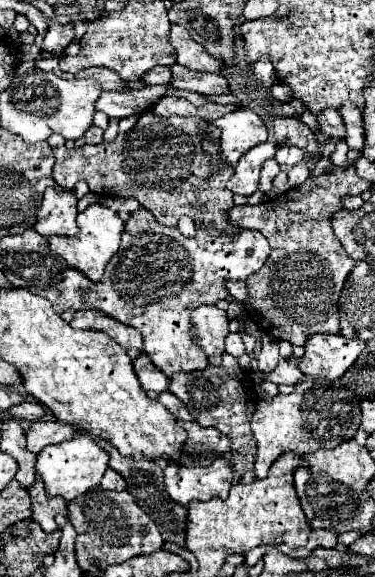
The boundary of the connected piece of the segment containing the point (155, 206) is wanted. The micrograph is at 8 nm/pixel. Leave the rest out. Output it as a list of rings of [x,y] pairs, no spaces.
[[[143,113],[131,131],[117,135],[111,143],[73,149],[65,145],[55,147],[53,179],[65,189],[71,189],[83,179],[97,195],[133,197],[149,209],[161,225],[175,227],[181,215],[189,215],[199,227],[217,227],[225,233],[237,233],[237,227],[229,225],[225,217],[225,211],[233,207],[233,193],[225,189],[233,167],[217,167],[211,161],[201,145],[205,133],[213,143],[221,137],[221,129],[199,117],[157,117]]]

